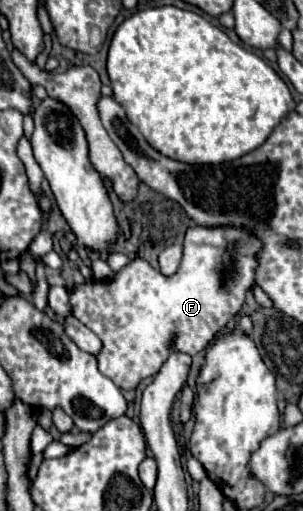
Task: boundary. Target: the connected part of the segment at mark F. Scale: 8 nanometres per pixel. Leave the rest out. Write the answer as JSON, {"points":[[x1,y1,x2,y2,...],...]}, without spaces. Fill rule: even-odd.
{"points":[[190,226,184,238,184,256,174,276,164,278,146,260,132,260,130,266,122,268,114,280,76,284,70,290,70,304,74,316,88,326,98,338,102,338,102,352,98,354,98,368,118,388,134,390,140,380,158,374,162,362,172,350,184,354,198,354,204,350,240,312,246,292,254,286,254,270,258,268,258,250,262,242,250,230,238,230,236,226]]}

